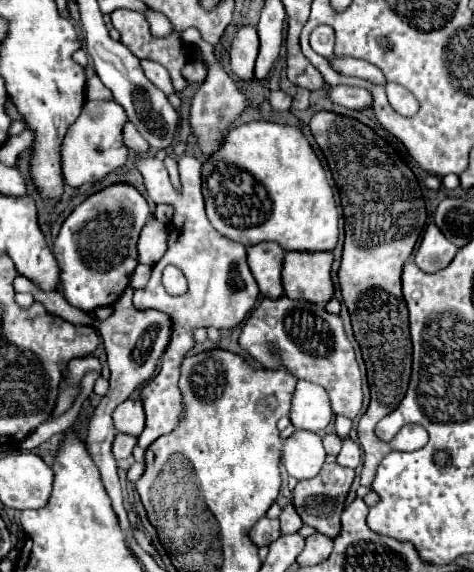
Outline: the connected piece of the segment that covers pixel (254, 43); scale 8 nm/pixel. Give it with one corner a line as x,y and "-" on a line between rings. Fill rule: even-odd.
241,27
231,45
231,71
237,79
251,81
259,51
259,37
253,27

